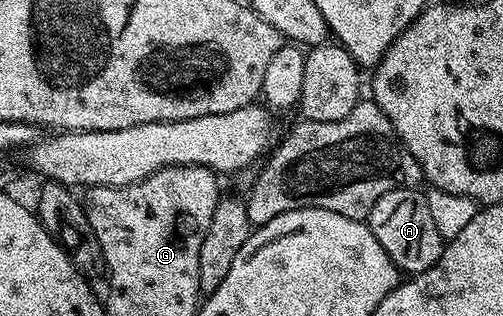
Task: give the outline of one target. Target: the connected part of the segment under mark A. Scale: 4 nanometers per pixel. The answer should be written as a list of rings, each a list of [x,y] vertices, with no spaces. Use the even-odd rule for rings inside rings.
[[[395,187],[390,189],[390,193],[382,193],[382,197],[374,201],[374,209],[370,209],[366,222],[374,237],[378,237],[378,245],[382,245],[396,267],[409,276],[415,277],[430,269],[444,251],[446,241],[430,218],[430,205],[423,190]]]

